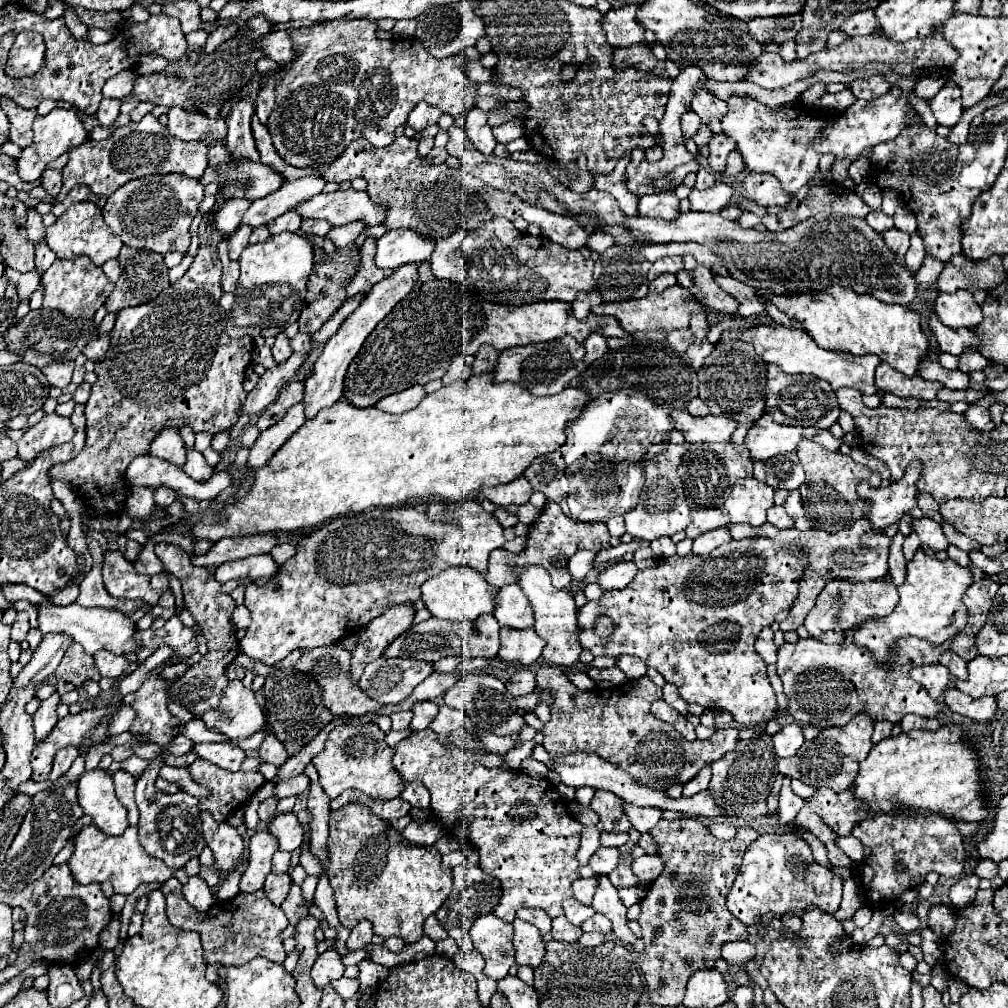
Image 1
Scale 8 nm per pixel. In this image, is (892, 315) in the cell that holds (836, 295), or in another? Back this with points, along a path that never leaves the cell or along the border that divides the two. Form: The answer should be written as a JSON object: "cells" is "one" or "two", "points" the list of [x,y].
{"cells":"one","points":[[862,317]]}

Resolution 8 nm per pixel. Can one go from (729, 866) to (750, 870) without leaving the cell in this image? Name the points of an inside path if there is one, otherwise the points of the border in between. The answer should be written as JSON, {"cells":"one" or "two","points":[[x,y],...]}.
{"cells":"two","points":[[748,926],[740,922],[728,910],[726,900],[733,883],[740,873],[744,852],[759,835]]}

